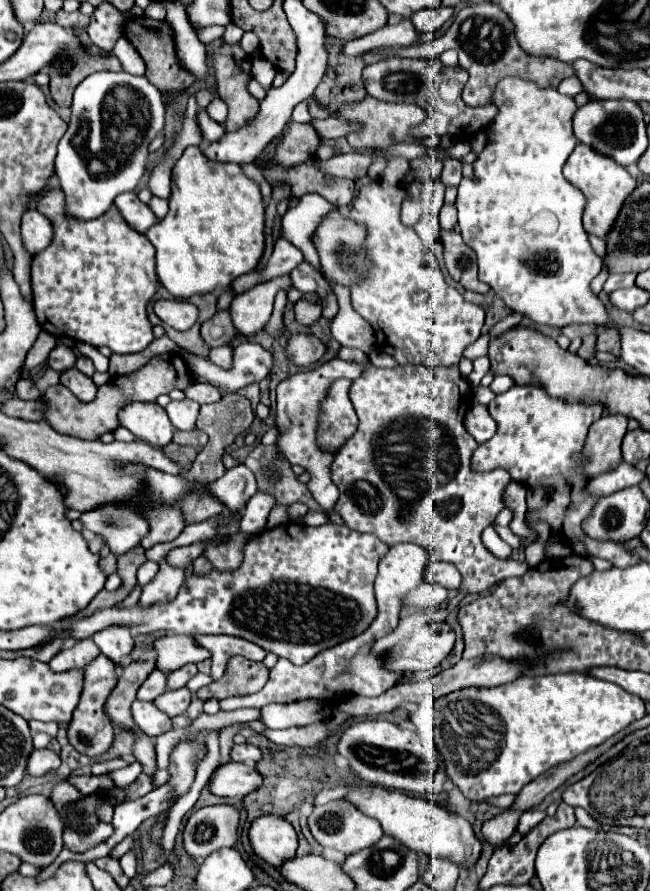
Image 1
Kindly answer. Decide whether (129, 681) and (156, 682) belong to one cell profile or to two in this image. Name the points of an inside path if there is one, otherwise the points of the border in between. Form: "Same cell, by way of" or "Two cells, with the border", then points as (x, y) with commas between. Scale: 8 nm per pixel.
Two cells, with the border (137, 699), (136, 694), (140, 686), (152, 673), (152, 670), (155, 669)

